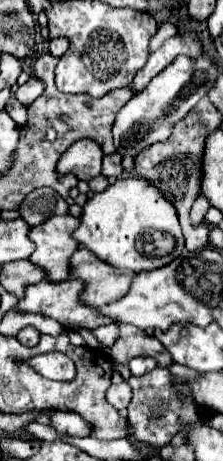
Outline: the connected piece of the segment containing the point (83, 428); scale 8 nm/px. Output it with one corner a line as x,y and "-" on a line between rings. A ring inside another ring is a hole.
55,412
55,414
51,414
51,426
59,434
89,436
89,422
85,422
79,414
73,414
73,412

